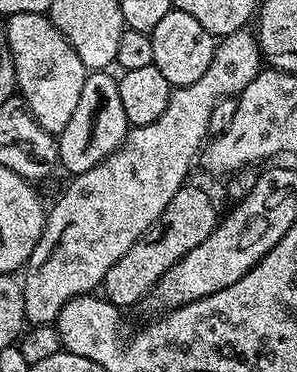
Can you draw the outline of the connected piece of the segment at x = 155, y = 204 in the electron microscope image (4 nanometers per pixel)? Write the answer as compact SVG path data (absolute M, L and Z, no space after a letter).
M249 28L238 29L221 38L214 46L208 71L204 71L196 83L174 89L168 99L168 107L164 107L164 112L160 119L156 119L156 123L133 126L120 147L112 151L112 155L96 163L92 171L84 171L69 178L70 186L59 195L54 206L49 206L40 243L36 243L36 251L32 251L24 266L26 277L21 284L24 311L30 325L54 325L64 303L93 294L101 286L112 263L116 263L116 259L120 259L120 255L124 255L124 251L128 251L128 247L132 247L132 243L136 243L136 239L140 239L140 235L144 235L148 227L160 219L164 207L172 203L172 195L176 195L176 191L187 184L189 177L186 176L189 175L190 168L196 165L196 158L201 154L202 146L211 132L209 129L214 121L216 107L221 101L237 98L263 68L258 38Z

